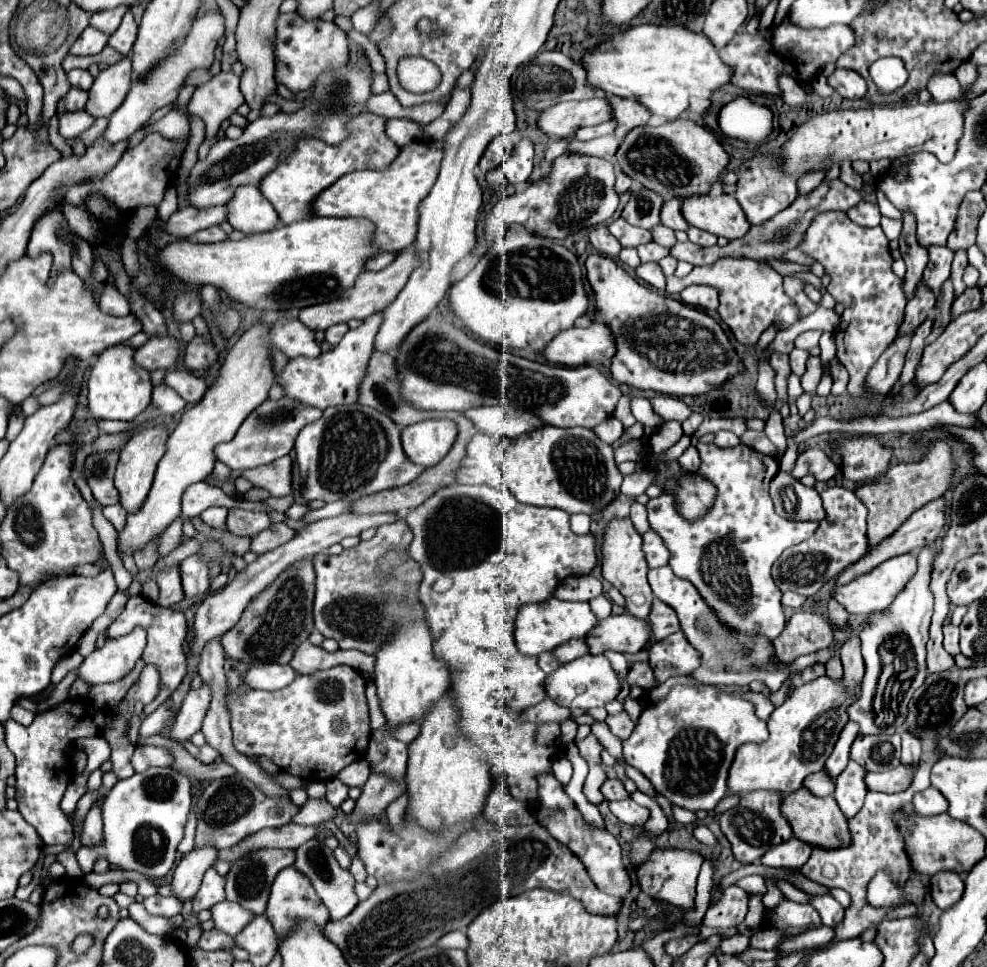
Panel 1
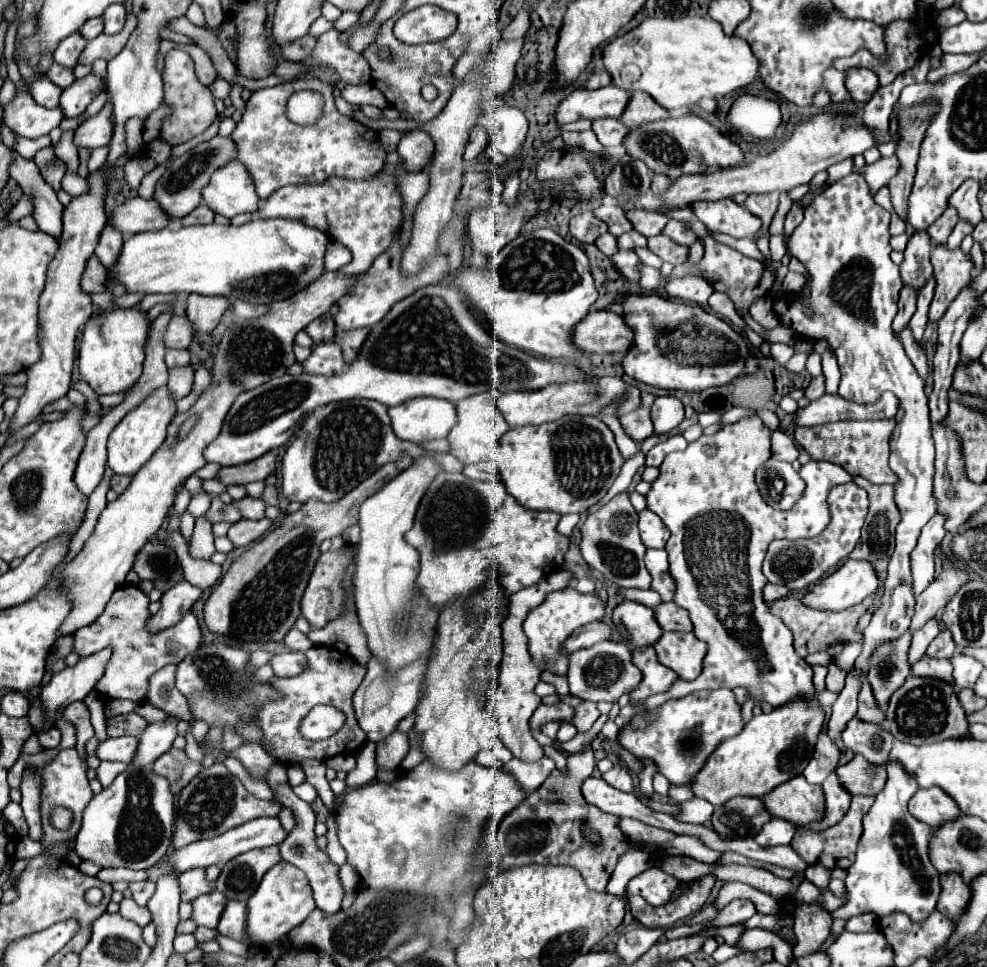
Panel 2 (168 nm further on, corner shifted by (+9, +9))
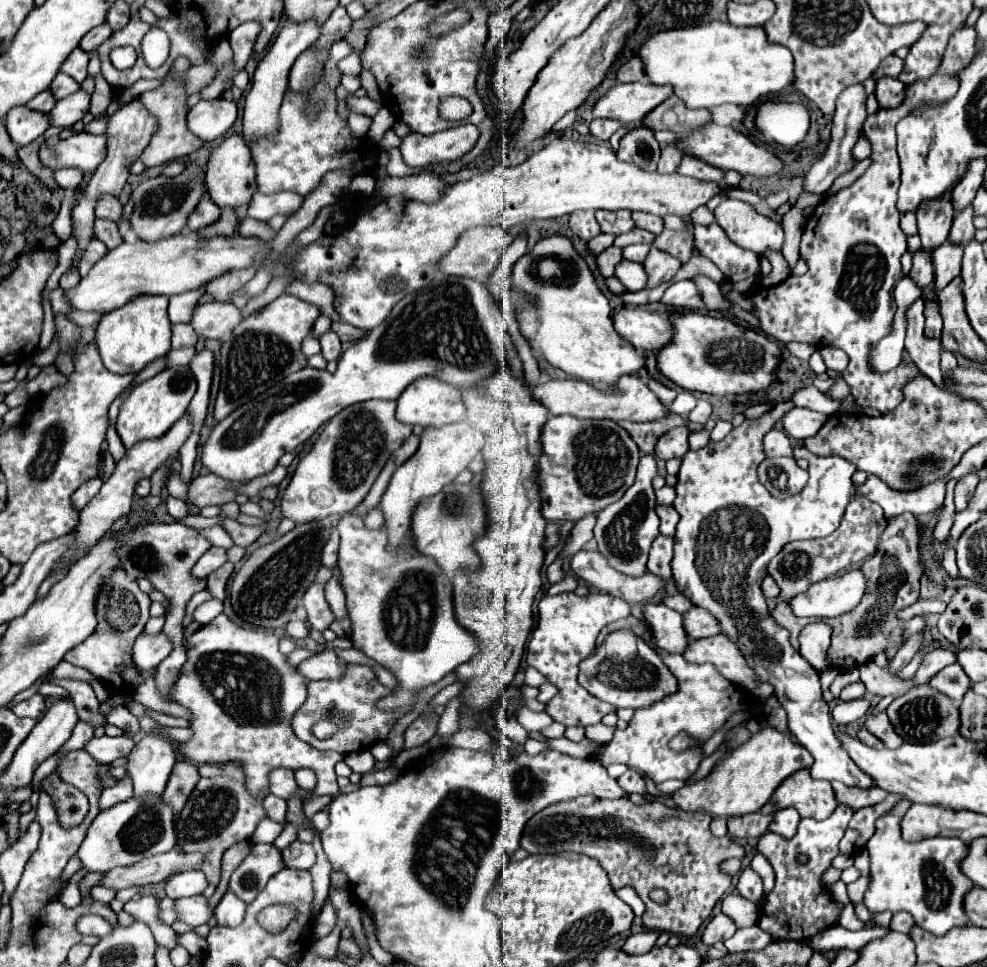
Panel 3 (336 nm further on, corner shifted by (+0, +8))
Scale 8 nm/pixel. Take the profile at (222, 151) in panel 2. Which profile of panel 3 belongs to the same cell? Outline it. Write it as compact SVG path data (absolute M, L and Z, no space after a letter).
M191 164L183 170L183 174L175 178L167 178L163 174L155 178L147 178L131 192L129 200L133 202L133 212L129 216L129 226L137 234L139 240L157 242L181 232L181 228L187 222L187 216L193 212L193 208L199 204L199 200L205 194L203 172L205 172L203 166Z

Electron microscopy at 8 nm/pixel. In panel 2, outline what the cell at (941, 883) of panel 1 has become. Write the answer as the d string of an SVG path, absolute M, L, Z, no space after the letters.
M940 875L940 897L936 909L948 919L956 919L970 899L970 887L960 879L960 875Z

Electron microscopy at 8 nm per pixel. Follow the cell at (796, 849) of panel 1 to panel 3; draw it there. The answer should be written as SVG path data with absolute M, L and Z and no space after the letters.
M783 808L779 812L773 814L773 820L769 824L769 832L775 832L779 836L793 836L793 832L797 832L797 824L799 824L799 814L795 812L795 808Z

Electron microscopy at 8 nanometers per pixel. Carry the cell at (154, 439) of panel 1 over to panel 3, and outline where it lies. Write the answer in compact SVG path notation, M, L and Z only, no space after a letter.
M189 366L165 368L157 376L133 386L133 390L123 398L119 418L115 422L125 448L131 448L135 442L141 442L141 440L163 436L169 430L169 426L173 426L185 414L195 394L195 388L197 388L195 376Z

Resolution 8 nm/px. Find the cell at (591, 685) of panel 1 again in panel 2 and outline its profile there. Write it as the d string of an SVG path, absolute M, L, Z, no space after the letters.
M600 641L588 649L580 649L570 655L568 665L568 687L570 695L580 697L584 701L608 701L614 703L620 699L620 695L630 693L636 683L640 683L640 671L630 661L630 649L624 641Z

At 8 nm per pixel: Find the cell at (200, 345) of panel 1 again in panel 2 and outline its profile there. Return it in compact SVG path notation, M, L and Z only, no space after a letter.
M196 293L188 295L186 315L194 331L198 335L206 335L208 331L212 331L218 325L222 313L226 311L228 303L230 303L228 299L212 299L212 297L196 295Z

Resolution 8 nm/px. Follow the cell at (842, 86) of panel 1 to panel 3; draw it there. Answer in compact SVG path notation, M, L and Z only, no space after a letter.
M879 78L877 80L877 100L881 108L897 108L905 100L907 86L897 78Z

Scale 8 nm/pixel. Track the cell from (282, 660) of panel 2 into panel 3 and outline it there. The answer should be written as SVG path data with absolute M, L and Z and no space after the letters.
M323 650L299 664L299 672L309 680L333 680L345 674L347 662L341 660L333 650Z

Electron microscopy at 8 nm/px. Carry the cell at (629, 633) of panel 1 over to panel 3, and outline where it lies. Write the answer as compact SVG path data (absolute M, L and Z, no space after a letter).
M665 604L643 606L643 616L657 638L657 648L669 654L683 654L689 648L689 636L683 628L683 614L667 608Z

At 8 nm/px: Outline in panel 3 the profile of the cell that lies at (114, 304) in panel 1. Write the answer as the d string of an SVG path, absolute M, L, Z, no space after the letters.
M93 238L93 240L87 244L87 248L83 250L83 256L81 256L81 260L79 260L79 274L85 276L85 274L91 270L91 266L105 256L105 252L107 252L105 244L103 244L101 240Z

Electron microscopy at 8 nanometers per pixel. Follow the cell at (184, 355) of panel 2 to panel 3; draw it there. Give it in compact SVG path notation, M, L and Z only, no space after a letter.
M173 324L171 326L171 332L173 332L173 348L183 348L183 346L191 346L197 342L197 334L195 330L191 328L191 324Z

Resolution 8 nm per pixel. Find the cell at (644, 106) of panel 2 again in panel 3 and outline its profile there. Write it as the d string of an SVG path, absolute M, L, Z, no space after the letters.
M671 96L663 104L659 104L643 120L643 124L649 124L649 128L653 130L673 130L677 134L689 134L709 122L711 122L709 110L689 110L685 102L677 96Z

